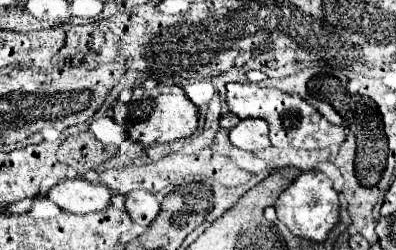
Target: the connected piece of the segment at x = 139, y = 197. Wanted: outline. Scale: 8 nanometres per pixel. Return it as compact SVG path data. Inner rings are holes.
M132 191L126 195L128 211L138 225L148 227L160 211L160 199L148 191Z

